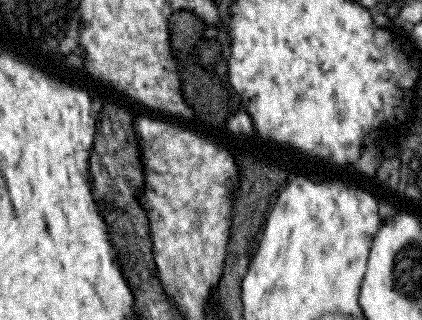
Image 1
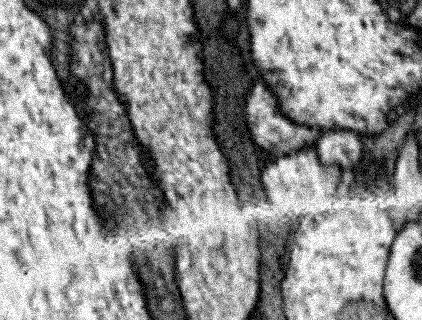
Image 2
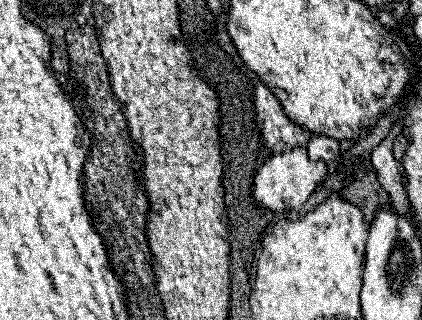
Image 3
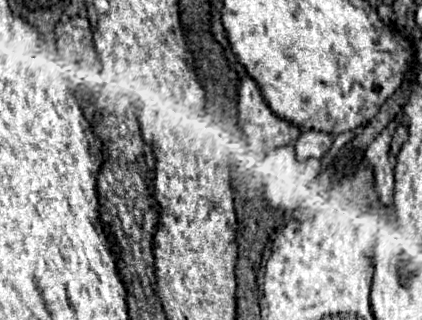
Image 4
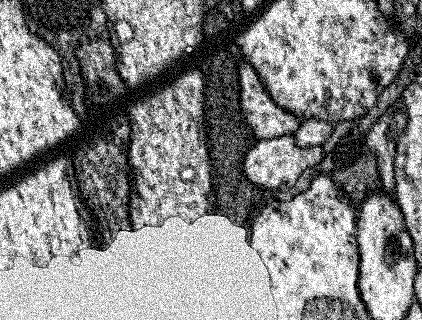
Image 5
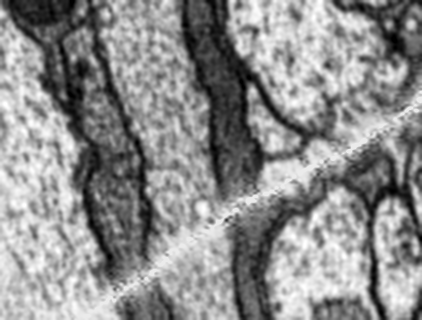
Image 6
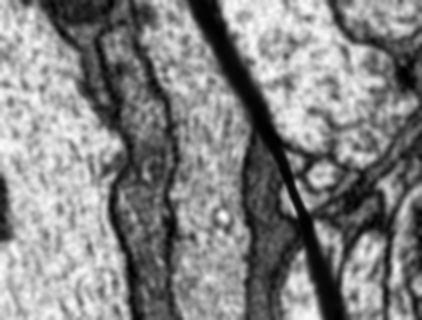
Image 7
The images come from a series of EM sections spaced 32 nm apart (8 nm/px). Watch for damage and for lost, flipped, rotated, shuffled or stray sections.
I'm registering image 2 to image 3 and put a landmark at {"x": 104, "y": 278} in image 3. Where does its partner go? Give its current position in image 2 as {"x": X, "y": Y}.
{"x": 128, "y": 279}

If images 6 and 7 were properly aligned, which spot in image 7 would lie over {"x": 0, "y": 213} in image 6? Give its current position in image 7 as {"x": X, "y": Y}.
{"x": 23, "y": 207}

